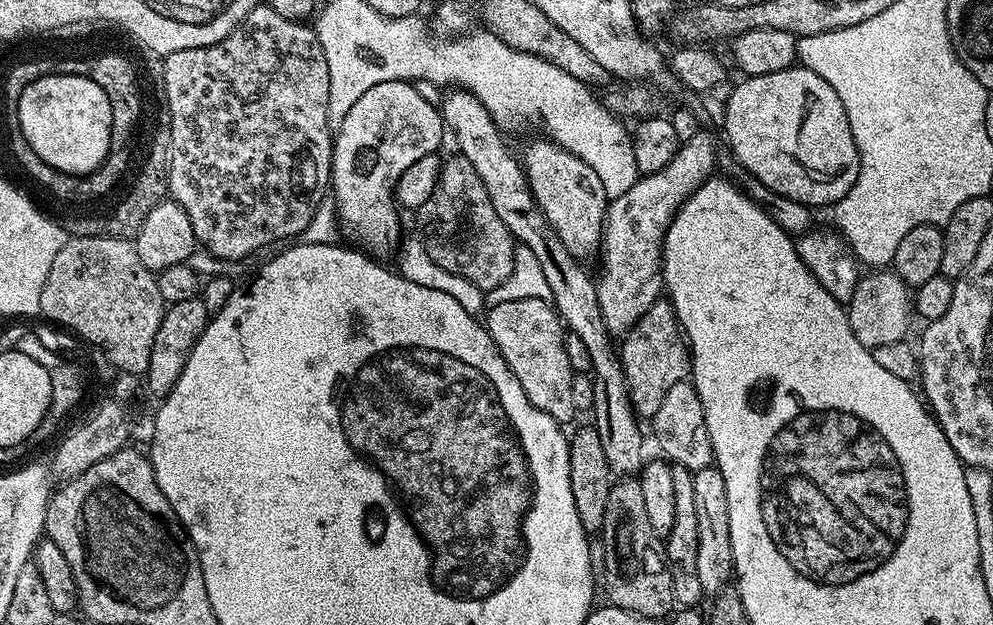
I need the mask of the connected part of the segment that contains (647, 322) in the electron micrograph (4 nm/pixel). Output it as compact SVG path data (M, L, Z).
M661 298L638 318L638 322L623 337L618 348L620 365L624 368L624 377L628 383L628 393L637 416L651 418L655 416L666 390L679 380L685 379L690 372L690 353L686 347L686 337L681 329L676 311L667 299Z

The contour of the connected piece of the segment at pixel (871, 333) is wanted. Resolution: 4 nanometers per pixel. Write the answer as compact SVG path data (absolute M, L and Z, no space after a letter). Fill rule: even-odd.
M872 270L861 275L858 286L854 290L854 298L846 306L850 330L854 330L854 338L867 348L890 346L894 342L907 337L908 327L914 321L914 296L902 277L892 270Z

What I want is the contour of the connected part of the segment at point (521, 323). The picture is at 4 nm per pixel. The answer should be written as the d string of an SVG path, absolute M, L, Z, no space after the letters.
M522 298L518 302L498 302L487 309L486 327L490 338L498 346L506 366L518 378L526 398L538 410L550 414L550 418L567 422L572 415L577 415L572 393L573 371L570 358L566 354L564 337L566 325L560 319L555 307L547 300Z

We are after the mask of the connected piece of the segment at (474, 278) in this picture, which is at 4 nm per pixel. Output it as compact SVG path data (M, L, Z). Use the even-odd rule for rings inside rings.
M453 154L440 166L440 177L434 186L434 194L424 203L422 209L424 224L428 228L436 228L436 241L431 241L430 251L434 262L442 266L442 270L450 270L450 274L458 274L466 278L466 282L474 282L481 292L493 292L514 270L517 241L508 232L507 226L498 218L498 210L494 210L494 202L490 202L490 194L486 194L486 186L482 186L482 178L478 178L478 170L470 166L466 157Z

